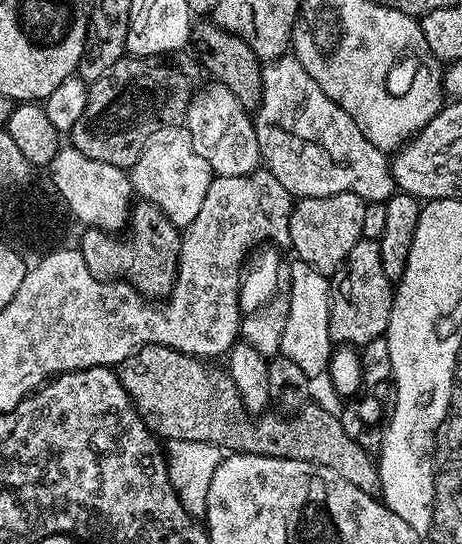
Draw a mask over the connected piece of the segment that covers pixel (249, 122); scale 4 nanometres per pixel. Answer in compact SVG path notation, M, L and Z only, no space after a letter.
M210 82L206 92L199 90L194 93L186 111L185 125L192 134L192 142L196 151L208 162L214 176L246 176L250 172L259 171L262 164L262 151L256 138L256 130L251 113L228 90L228 86Z

